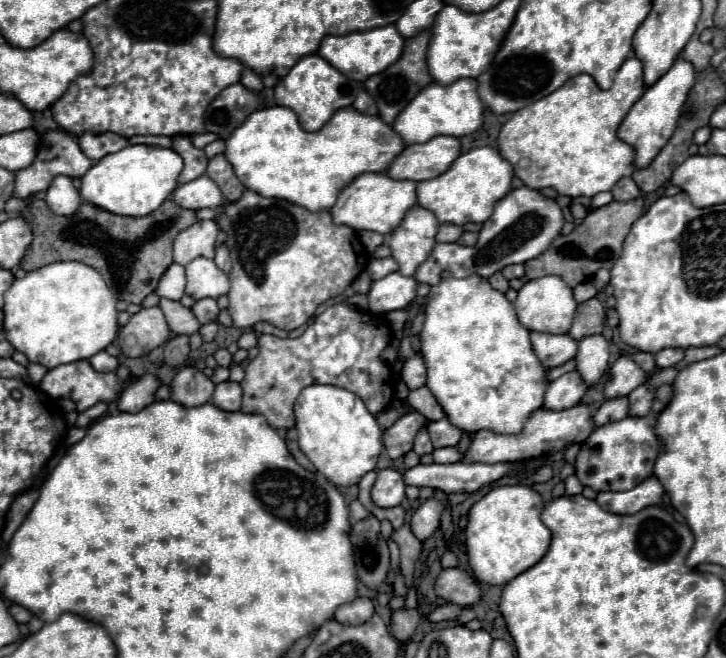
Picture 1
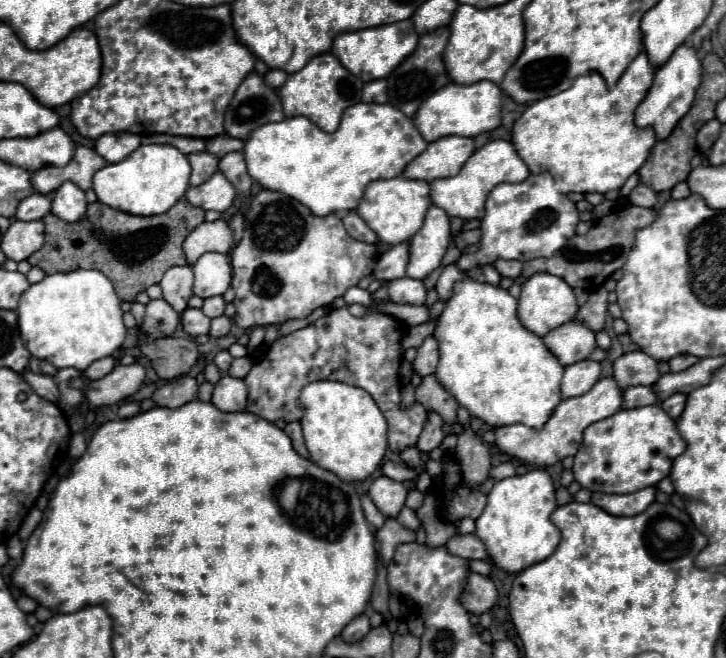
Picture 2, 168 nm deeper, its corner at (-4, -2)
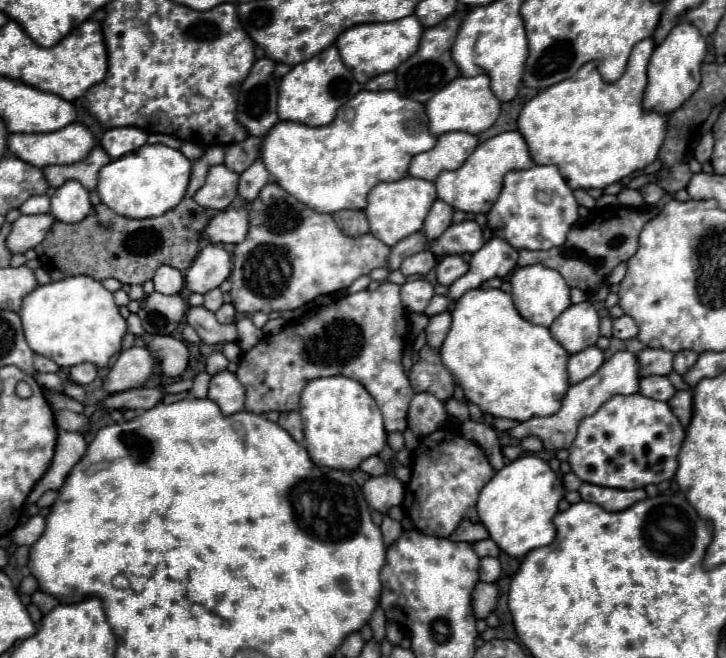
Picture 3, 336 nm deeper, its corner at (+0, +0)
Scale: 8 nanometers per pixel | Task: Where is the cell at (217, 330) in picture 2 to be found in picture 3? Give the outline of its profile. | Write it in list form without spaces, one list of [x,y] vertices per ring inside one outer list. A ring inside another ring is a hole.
[[[223,304],[217,312],[215,312],[215,318],[221,322],[221,324],[231,324],[235,320],[235,308],[233,304]]]

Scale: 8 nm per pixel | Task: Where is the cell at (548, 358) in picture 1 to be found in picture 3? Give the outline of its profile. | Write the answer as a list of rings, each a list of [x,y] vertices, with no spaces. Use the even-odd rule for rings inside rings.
[[[591,302],[571,304],[551,326],[553,338],[561,342],[567,354],[577,354],[593,346],[599,338],[599,316]]]

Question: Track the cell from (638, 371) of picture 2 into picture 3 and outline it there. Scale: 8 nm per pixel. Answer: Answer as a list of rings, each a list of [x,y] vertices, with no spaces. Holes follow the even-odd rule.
[[[645,348],[641,352],[637,352],[637,360],[639,360],[639,376],[667,376],[671,372],[671,362],[673,362],[673,354],[667,350],[653,350],[653,348]]]

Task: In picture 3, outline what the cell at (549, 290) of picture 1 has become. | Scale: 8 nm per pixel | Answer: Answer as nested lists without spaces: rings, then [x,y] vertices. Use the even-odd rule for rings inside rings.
[[[533,264],[533,266],[525,266],[525,268],[517,268],[511,276],[511,294],[513,294],[513,300],[515,300],[515,306],[517,306],[517,312],[533,322],[533,324],[539,324],[539,326],[551,326],[551,322],[561,314],[565,312],[569,306],[571,306],[571,300],[569,300],[569,286],[567,282],[563,280],[563,276],[557,272],[557,270],[551,270],[551,268],[545,268],[541,264]]]

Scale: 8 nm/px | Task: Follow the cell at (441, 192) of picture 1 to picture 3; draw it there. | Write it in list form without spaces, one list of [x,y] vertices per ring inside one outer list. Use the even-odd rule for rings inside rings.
[[[503,132],[497,134],[485,142],[481,142],[475,152],[463,162],[461,168],[451,170],[451,172],[441,172],[435,180],[437,188],[437,198],[453,206],[455,210],[461,212],[471,212],[471,214],[485,214],[497,200],[503,184],[503,176],[511,170],[523,170],[533,166],[533,160],[529,156],[527,144],[519,132]]]

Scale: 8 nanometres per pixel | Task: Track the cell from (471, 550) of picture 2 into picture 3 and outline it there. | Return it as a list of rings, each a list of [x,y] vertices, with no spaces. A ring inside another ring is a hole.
[[[485,538],[485,540],[479,540],[479,542],[473,542],[473,550],[475,550],[475,554],[479,556],[479,558],[485,558],[485,556],[499,556],[499,548],[497,548],[497,544],[493,542],[493,540],[489,540],[489,538]]]

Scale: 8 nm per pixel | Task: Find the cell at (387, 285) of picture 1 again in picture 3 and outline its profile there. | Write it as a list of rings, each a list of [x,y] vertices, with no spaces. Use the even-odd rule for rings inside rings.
[[[409,280],[401,286],[401,300],[409,312],[423,312],[433,296],[433,286],[427,280]]]

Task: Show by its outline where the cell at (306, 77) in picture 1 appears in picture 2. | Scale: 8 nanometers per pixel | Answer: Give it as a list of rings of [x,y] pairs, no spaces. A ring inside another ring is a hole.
[[[327,52],[315,56],[301,72],[289,74],[287,82],[279,90],[279,96],[287,118],[305,116],[313,120],[313,124],[317,124],[321,130],[335,132],[341,122],[343,110],[361,102],[361,88],[363,82],[357,76],[353,76],[347,68],[343,68],[343,64],[331,52]]]

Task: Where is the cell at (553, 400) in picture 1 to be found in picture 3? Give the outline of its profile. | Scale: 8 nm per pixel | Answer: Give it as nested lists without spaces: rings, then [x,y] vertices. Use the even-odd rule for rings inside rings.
[[[595,346],[591,348],[585,348],[577,354],[573,354],[569,358],[569,364],[567,364],[567,374],[569,374],[569,384],[577,384],[577,382],[583,382],[585,378],[589,378],[599,366],[603,364],[603,352]]]

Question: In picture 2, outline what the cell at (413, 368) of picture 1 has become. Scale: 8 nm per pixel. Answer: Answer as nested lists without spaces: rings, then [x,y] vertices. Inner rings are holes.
[[[429,336],[419,348],[417,348],[417,358],[413,362],[413,368],[419,376],[427,376],[429,372],[435,372],[439,360],[439,342],[435,336]]]

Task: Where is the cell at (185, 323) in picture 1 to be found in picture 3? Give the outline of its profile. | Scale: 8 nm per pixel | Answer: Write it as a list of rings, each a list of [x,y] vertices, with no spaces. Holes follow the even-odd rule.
[[[203,306],[189,308],[185,320],[189,326],[193,326],[197,330],[201,342],[205,342],[205,344],[225,344],[225,342],[237,340],[235,324],[219,324],[215,320],[215,314],[205,310]]]

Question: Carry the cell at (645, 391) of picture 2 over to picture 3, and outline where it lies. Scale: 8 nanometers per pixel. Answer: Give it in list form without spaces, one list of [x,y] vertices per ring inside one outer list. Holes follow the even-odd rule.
[[[647,376],[639,382],[639,392],[653,400],[669,400],[675,394],[667,376]]]

